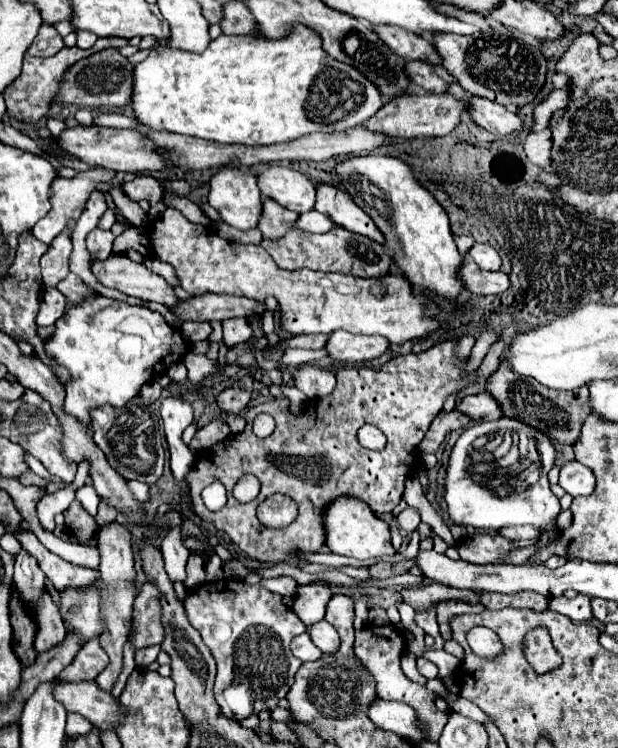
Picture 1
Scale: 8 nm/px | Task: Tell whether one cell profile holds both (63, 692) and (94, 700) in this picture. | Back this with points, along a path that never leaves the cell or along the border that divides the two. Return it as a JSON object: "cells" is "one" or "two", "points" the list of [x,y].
{"cells":"one","points":[[76,701]]}

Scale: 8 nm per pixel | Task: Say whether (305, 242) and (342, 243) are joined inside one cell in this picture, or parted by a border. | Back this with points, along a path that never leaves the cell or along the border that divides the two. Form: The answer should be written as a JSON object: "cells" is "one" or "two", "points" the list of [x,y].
{"cells":"one","points":[[324,254]]}

